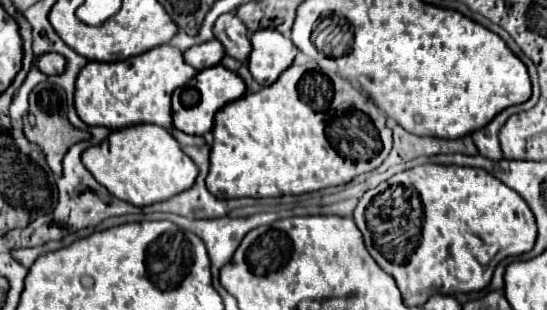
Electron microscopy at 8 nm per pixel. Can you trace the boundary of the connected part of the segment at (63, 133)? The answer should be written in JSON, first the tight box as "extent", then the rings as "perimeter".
{"extent":[23,82,91,176],"perimeter":[[[41,82],[41,84],[37,84],[33,88],[33,92],[29,96],[29,112],[23,116],[23,132],[25,132],[27,140],[31,140],[33,144],[37,144],[43,150],[43,154],[47,158],[47,164],[53,170],[55,176],[61,176],[63,174],[61,160],[67,154],[67,150],[73,144],[91,138],[89,132],[77,130],[69,122],[69,118],[67,118],[67,98],[65,98],[65,90],[61,86],[57,86],[57,84],[51,84],[51,82]]]}

